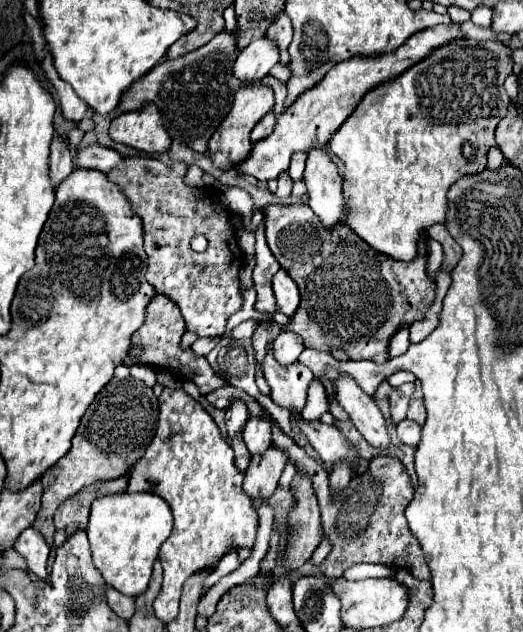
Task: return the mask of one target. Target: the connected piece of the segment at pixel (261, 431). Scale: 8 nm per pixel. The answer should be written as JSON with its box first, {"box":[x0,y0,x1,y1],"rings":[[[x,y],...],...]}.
{"box":[244,418,270,456],"rings":[[[250,418],[244,426],[244,442],[246,448],[250,452],[250,456],[256,454],[264,454],[264,450],[268,450],[270,442],[270,424],[266,420],[258,420],[258,418]]]}

